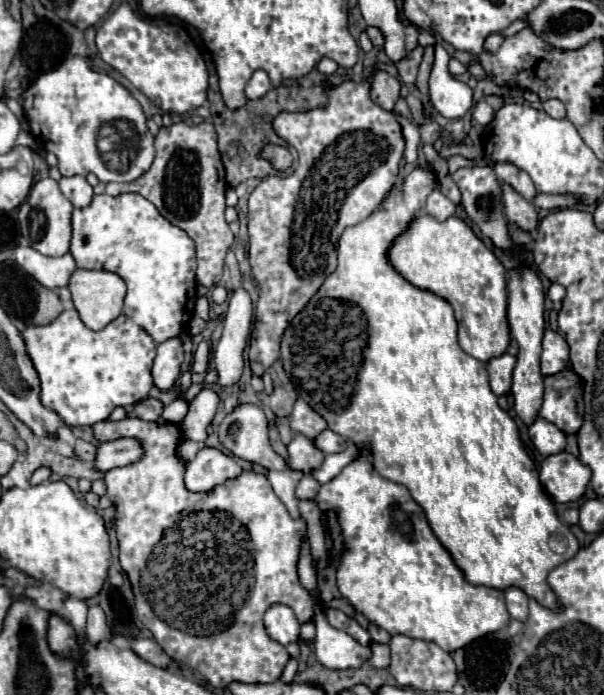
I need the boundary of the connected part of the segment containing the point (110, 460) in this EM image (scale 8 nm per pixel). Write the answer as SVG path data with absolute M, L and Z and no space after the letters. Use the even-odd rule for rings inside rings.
M122 439L122 441L110 441L98 445L96 459L94 459L94 469L106 473L114 467L130 465L142 457L142 447L134 439Z

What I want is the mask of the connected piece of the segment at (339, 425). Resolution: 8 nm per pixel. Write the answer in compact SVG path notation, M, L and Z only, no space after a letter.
M414 167L414 171L400 183L396 185L380 203L380 207L366 217L364 221L346 227L340 241L338 241L338 267L336 271L324 281L324 285L318 289L318 293L310 299L310 303L306 305L304 311L300 311L294 321L290 323L290 327L286 329L284 337L282 337L282 363L284 363L284 371L290 377L290 381L294 383L298 395L322 417L326 417L328 427L334 429L334 433L342 435L344 439L354 441L360 447L368 449L370 455L370 463L372 467L386 479L402 483L408 487L410 495L414 497L414 501L424 509L426 519L434 531L434 535L440 539L440 543L450 551L450 555L454 557L456 565L462 569L464 577L474 583L474 585L486 585L486 587L494 587L494 589L508 589L510 585L518 585L518 589L522 589L528 597L534 597L538 603L542 603L544 607L556 609L556 597L550 591L550 587L546 585L546 577L548 573L558 567L560 563L572 559L580 545L576 541L576 537L572 535L572 531L568 529L568 525L564 525L554 511L554 505L550 501L550 497L546 495L546 491L542 489L540 481L538 481L538 471L532 463L532 459L526 455L522 441L518 437L518 427L512 421L512 417L500 409L498 405L498 397L492 393L490 385L488 385L488 373L486 373L486 365L480 363L478 359L470 357L468 353L462 351L462 347L458 345L458 321L454 317L454 309L452 305L434 295L432 291L426 289L418 289L412 283L408 283L390 263L388 259L388 251L392 247L392 243L410 227L410 223L416 219L416 215L424 209L426 197L436 189L436 175L432 171L426 171L422 167Z

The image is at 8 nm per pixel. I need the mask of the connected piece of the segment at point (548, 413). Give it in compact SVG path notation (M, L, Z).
M570 369L544 377L544 399L538 415L566 435L578 433L583 424L583 410L578 410L581 390L580 378Z

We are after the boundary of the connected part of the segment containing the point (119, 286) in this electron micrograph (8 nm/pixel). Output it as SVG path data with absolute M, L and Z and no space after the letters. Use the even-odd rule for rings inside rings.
M76 269L68 289L82 323L94 331L104 329L122 313L126 283L112 271Z

